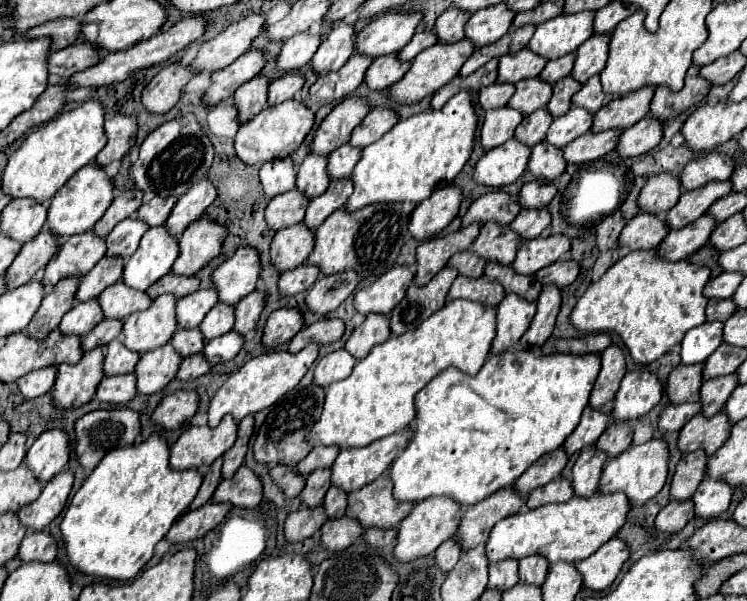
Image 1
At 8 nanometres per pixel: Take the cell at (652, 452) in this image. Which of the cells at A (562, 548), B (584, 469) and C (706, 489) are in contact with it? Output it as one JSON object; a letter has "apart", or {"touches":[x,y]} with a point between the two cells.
{"A":{"touches":[616,492]},"B":{"touches":[600,475]},"C":"apart"}

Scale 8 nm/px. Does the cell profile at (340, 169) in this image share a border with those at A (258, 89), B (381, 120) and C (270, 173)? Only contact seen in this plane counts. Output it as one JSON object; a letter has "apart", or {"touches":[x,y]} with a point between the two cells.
{"A":"apart","B":{"touches":[354,146]},"C":"apart"}

